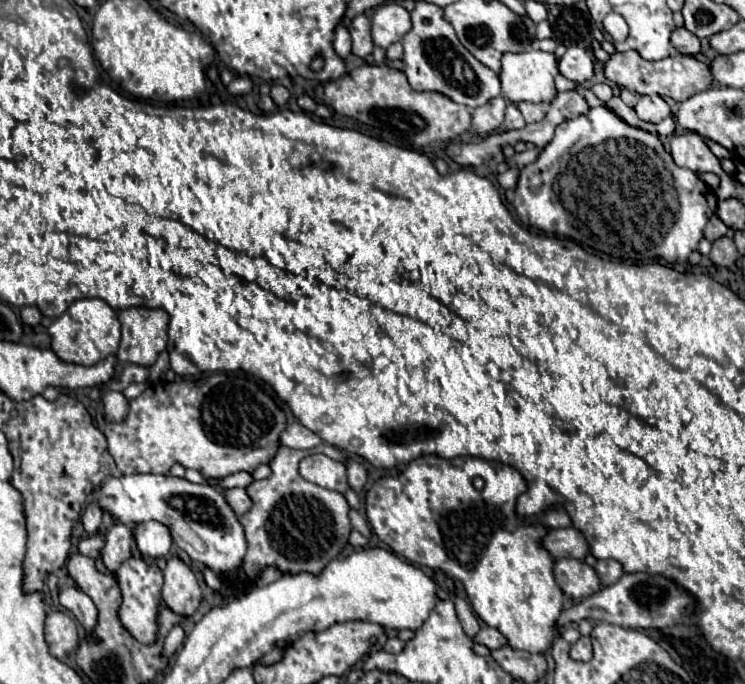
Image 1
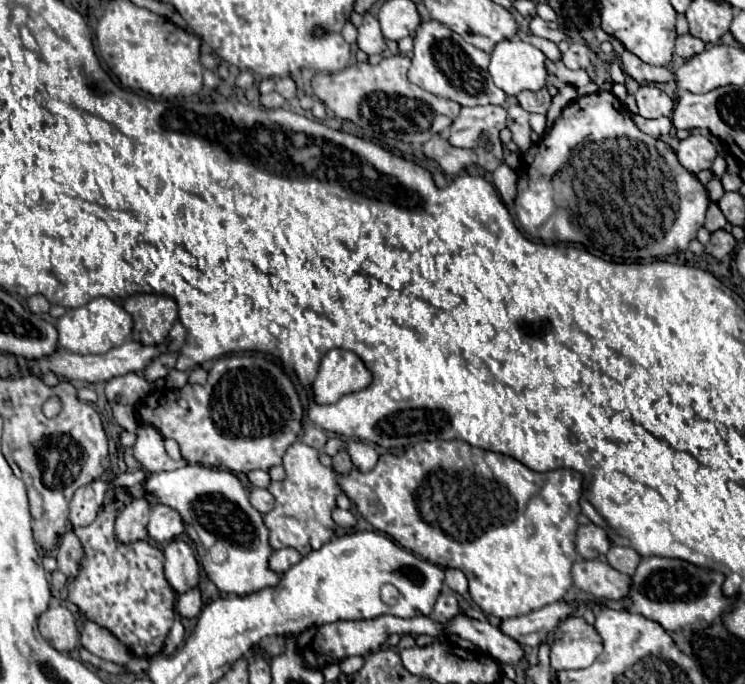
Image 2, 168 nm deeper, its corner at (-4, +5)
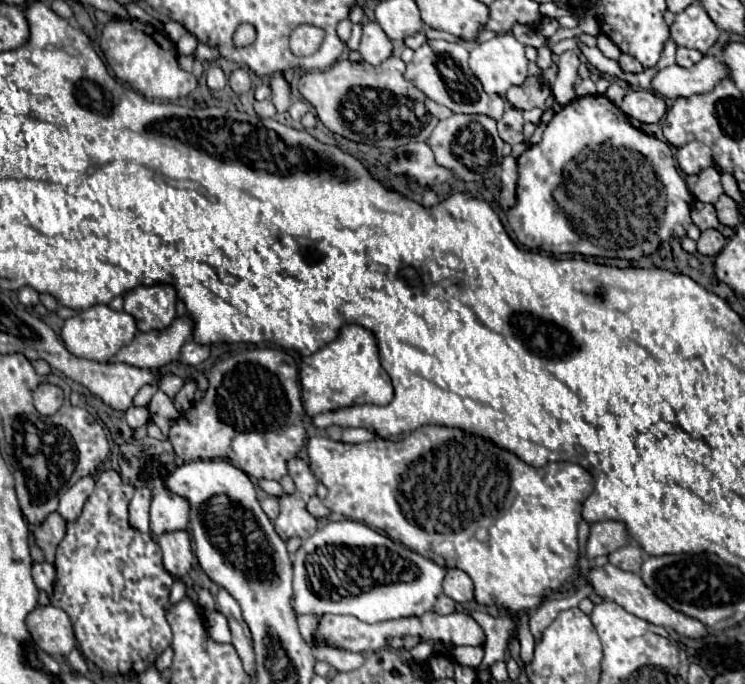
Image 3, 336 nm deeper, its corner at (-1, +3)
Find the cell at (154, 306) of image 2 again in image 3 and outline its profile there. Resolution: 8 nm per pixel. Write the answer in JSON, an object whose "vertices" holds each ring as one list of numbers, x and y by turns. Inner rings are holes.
{"vertices":[[140,285,124,295,124,311,136,319,140,331,164,329,176,317,176,289,174,289,174,303,172,297,166,293,170,287,166,285]]}

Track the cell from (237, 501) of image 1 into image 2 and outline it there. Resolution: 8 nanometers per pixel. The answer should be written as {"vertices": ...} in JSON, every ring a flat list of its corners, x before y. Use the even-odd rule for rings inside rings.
{"vertices":[[253,487,251,493,249,493,249,501,251,501,251,505,253,505,259,513,267,513,267,511,271,511,275,499,273,499,273,495,271,495,267,489]]}

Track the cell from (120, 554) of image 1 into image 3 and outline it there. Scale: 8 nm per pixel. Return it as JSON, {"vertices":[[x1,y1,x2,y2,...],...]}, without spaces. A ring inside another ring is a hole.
{"vertices":[[138,487,130,501,130,525,142,533,148,533,148,509,150,509,152,493,148,487]]}

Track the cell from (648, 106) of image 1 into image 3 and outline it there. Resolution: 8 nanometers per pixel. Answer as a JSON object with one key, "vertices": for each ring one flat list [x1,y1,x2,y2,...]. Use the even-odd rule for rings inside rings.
{"vertices":[[632,91,624,97,620,109,640,123,658,123,666,113,666,103,652,91]]}

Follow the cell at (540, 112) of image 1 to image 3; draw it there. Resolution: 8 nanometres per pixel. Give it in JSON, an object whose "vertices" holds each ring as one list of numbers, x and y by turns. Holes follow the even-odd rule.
{"vertices":[[528,75,528,79,520,87,508,89,508,101,512,101,512,107,516,109,532,109,532,107,546,109,546,99,550,95,552,91,548,81,536,75]]}

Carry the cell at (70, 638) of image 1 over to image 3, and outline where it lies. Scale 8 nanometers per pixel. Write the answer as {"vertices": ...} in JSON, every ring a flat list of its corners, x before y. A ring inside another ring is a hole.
{"vertices":[[38,605,26,617,26,627,34,643,52,657,66,657,76,647,72,623,58,607]]}

